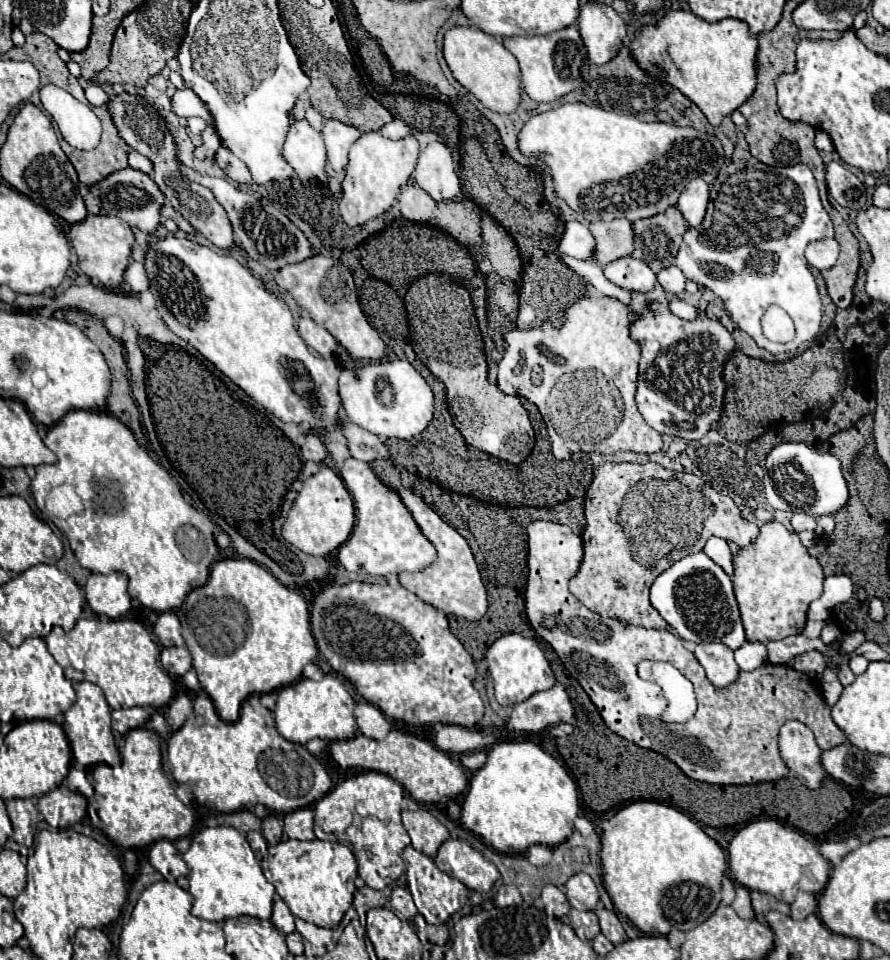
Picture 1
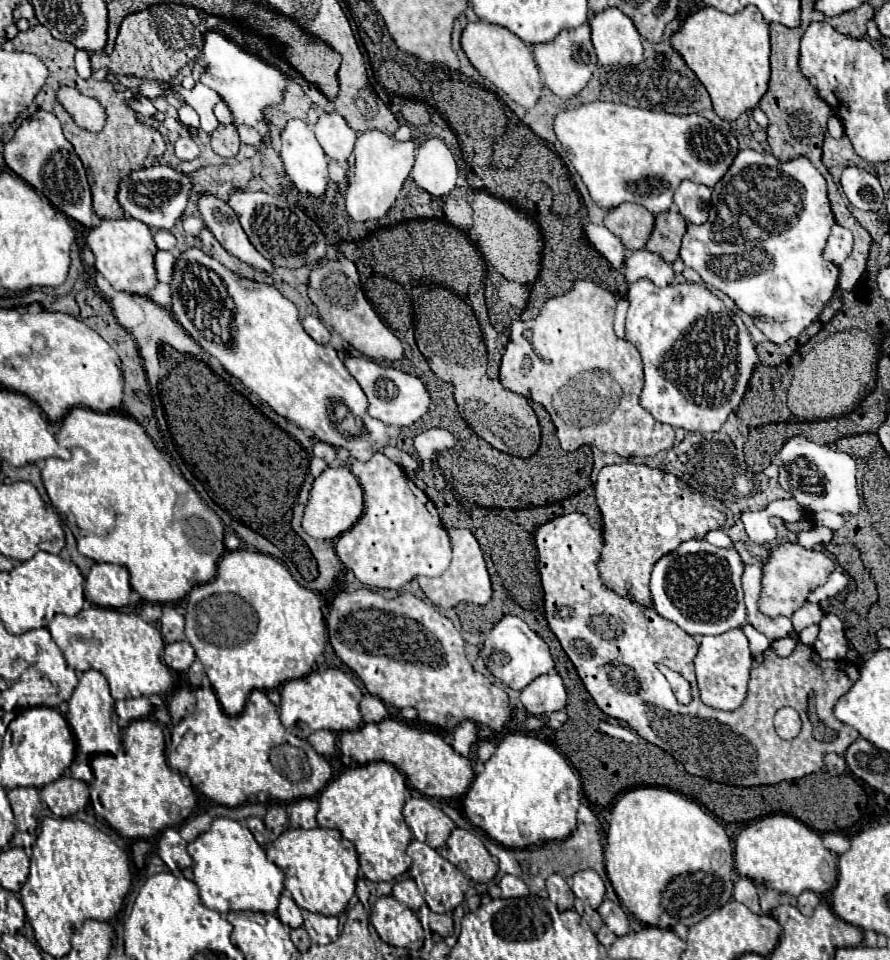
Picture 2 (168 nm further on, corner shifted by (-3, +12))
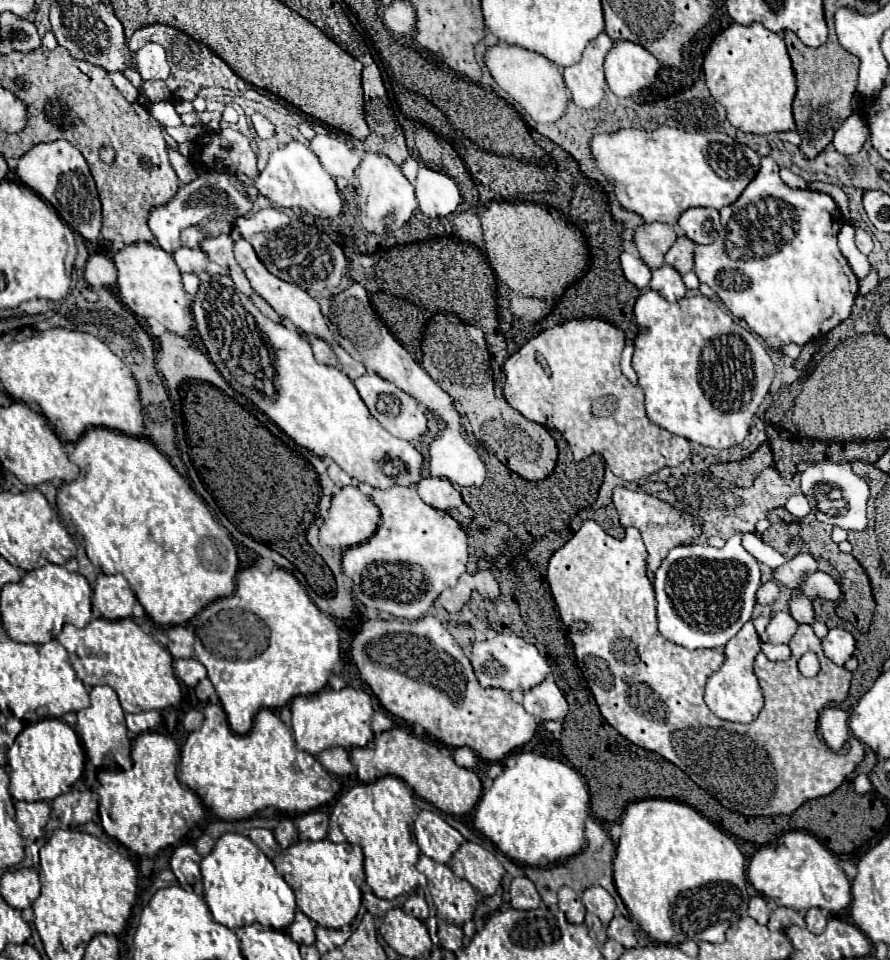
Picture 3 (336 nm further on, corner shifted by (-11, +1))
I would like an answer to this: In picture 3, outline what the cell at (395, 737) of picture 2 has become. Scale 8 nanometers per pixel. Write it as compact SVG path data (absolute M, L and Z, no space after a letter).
M392 728L374 738L370 746L364 748L352 748L350 752L352 764L356 766L358 778L362 782L372 782L380 776L398 776L402 778L420 798L434 804L444 814L466 814L470 812L480 796L482 796L482 784L480 778L466 768L460 768L452 756L440 752L438 746L424 742L422 738L402 730Z

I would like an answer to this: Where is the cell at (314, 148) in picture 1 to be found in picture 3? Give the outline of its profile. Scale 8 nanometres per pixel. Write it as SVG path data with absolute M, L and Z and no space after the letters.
M294 140L288 146L276 150L258 178L244 176L244 180L256 186L262 196L270 198L282 208L302 208L320 218L336 218L342 212L342 200L334 178L322 168L318 156L306 142Z

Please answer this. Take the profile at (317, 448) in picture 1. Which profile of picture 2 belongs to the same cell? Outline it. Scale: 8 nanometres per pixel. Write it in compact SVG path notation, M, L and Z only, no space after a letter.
M316 441L314 443L314 455L320 457L320 459L324 459L330 465L336 459L336 449L330 447L330 445L326 445L326 443L322 443L322 441Z

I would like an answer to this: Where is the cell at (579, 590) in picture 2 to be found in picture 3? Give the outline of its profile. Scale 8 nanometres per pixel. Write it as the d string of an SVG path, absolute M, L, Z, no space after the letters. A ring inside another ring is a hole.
M586 520L586 522L582 524L582 528L580 528L562 548L558 548L558 550L552 554L550 562L548 562L548 576L546 576L546 578L548 578L548 584L550 584L550 590L552 590L554 602L556 602L556 606L558 606L558 612L560 612L560 618L562 618L564 626L568 628L568 638L570 638L572 644L574 644L574 654L576 654L578 668L584 672L584 676L586 676L586 680L588 680L588 686L590 686L590 690L592 690L592 694L594 694L594 698L596 698L596 704L598 704L602 716L606 718L606 722L608 722L612 728L616 728L622 736L626 736L630 742L634 742L636 746L640 746L640 748L644 748L644 750L652 750L652 752L660 754L662 758L666 758L668 762L676 764L676 766L678 766L682 772L686 772L700 788L704 788L708 794L712 794L714 798L718 798L722 806L726 806L728 810L734 810L734 812L738 812L738 814L746 814L746 816L774 816L774 814L780 814L780 812L790 814L790 812L794 812L802 802L812 800L812 798L818 798L818 796L826 796L826 794L834 792L834 790L844 782L844 778L862 762L862 758L864 758L864 746L862 746L860 742L852 742L852 746L850 746L850 750L848 750L846 754L836 754L836 752L832 752L832 750L826 746L826 742L822 742L822 740L818 738L816 726L818 726L818 714L820 714L822 708L826 708L830 702L834 702L834 704L844 702L844 698L846 698L848 692L850 692L852 672L846 670L846 668L842 668L842 666L832 664L832 660L828 660L828 658L824 656L822 644L820 644L820 640L814 636L812 628L810 628L808 624L800 624L798 632L796 632L794 638L790 640L790 650L792 650L792 654L790 654L788 660L772 662L772 660L768 660L762 652L756 656L754 668L756 668L756 676L758 676L758 680L760 680L760 686L762 686L764 698L766 698L760 716L758 716L754 722L750 722L750 724L734 724L734 722L724 722L724 720L716 718L716 716L708 710L708 706L704 704L702 688L704 688L704 684L706 684L706 678L724 662L724 656L722 656L720 650L688 650L688 648L684 648L684 646L678 646L678 644L666 640L666 638L660 634L660 630L658 630L658 626L656 626L656 600L654 600L654 588L652 588L652 582L646 578L646 568L644 568L644 566L646 566L646 548L644 548L644 542L642 542L642 538L640 538L640 532L636 532L636 528L628 528L628 530L626 530L626 536L624 536L622 540L616 540L616 538L608 536L594 520ZM808 650L816 652L816 656L818 656L818 660L820 660L820 672L818 672L814 678L802 676L802 674L798 672L798 666L796 666L796 664L798 664L798 658L800 658L804 652L808 652Z

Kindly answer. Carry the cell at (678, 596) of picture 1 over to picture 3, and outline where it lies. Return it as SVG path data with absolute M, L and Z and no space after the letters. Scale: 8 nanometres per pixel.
M742 532L734 534L726 540L724 548L712 548L708 544L686 544L676 546L664 558L662 566L656 570L654 576L654 592L658 602L658 630L688 650L696 648L722 648L738 630L752 620L754 604L756 604L756 590L760 588L760 568L758 560L742 546Z

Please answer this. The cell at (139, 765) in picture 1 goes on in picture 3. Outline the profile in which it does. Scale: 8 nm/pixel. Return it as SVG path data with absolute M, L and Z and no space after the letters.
M144 732L136 736L131 754L130 770L100 769L98 773L100 824L108 836L120 840L134 854L152 858L160 850L176 844L192 826L200 822L204 816L204 804L196 792L178 782L176 765L179 749L170 736L160 732Z

